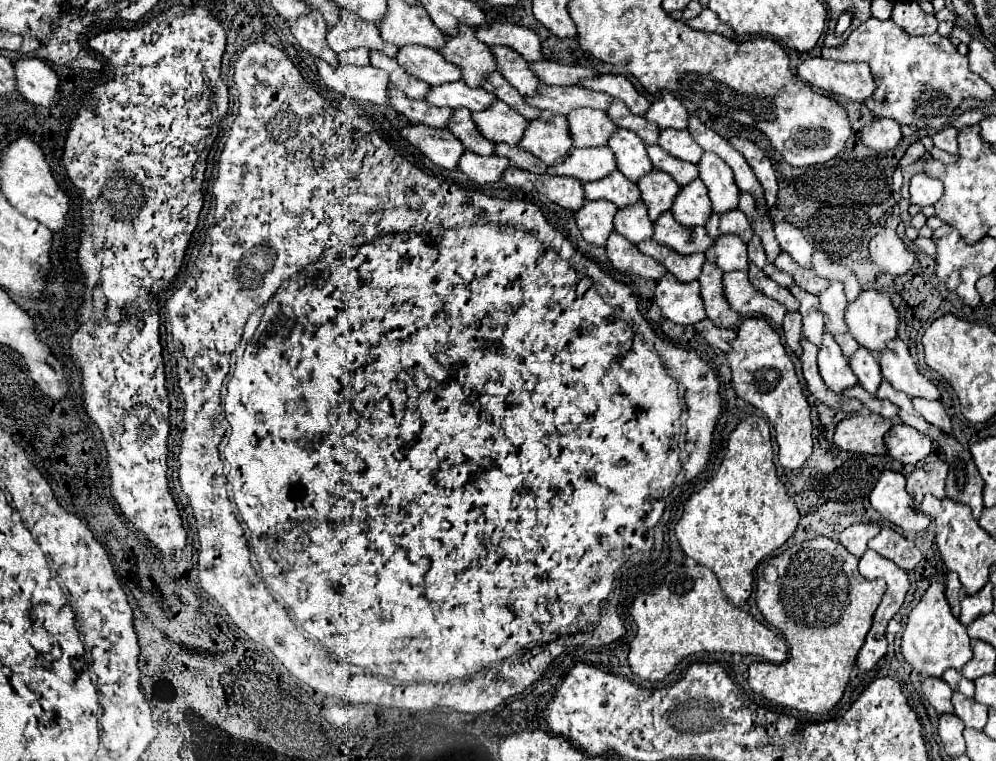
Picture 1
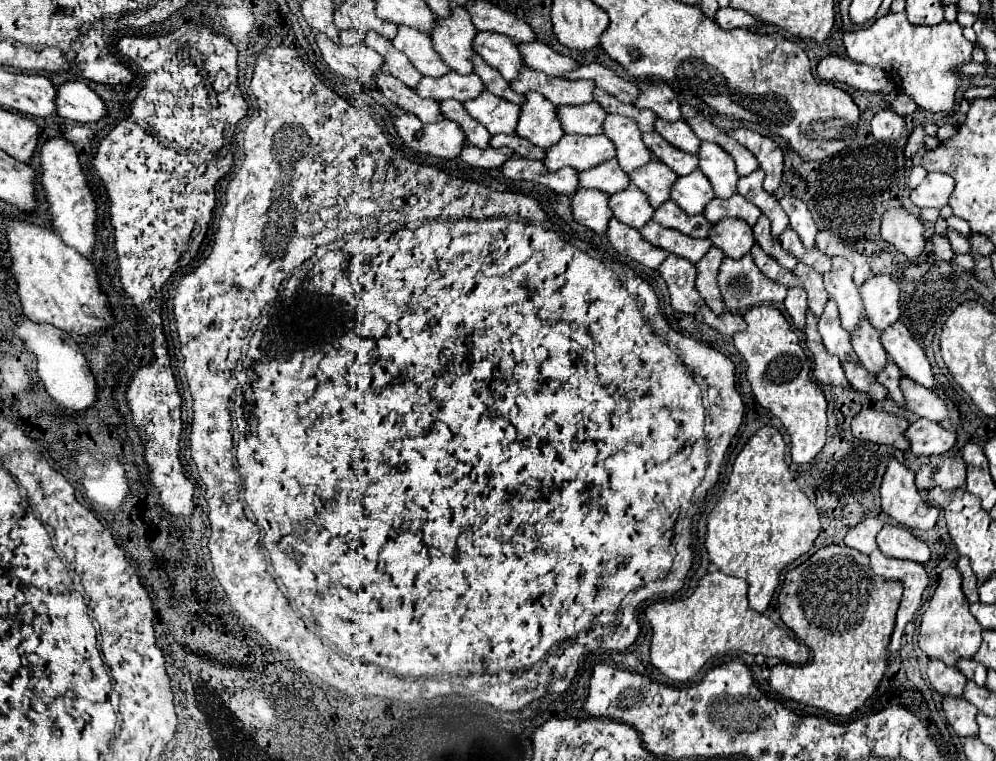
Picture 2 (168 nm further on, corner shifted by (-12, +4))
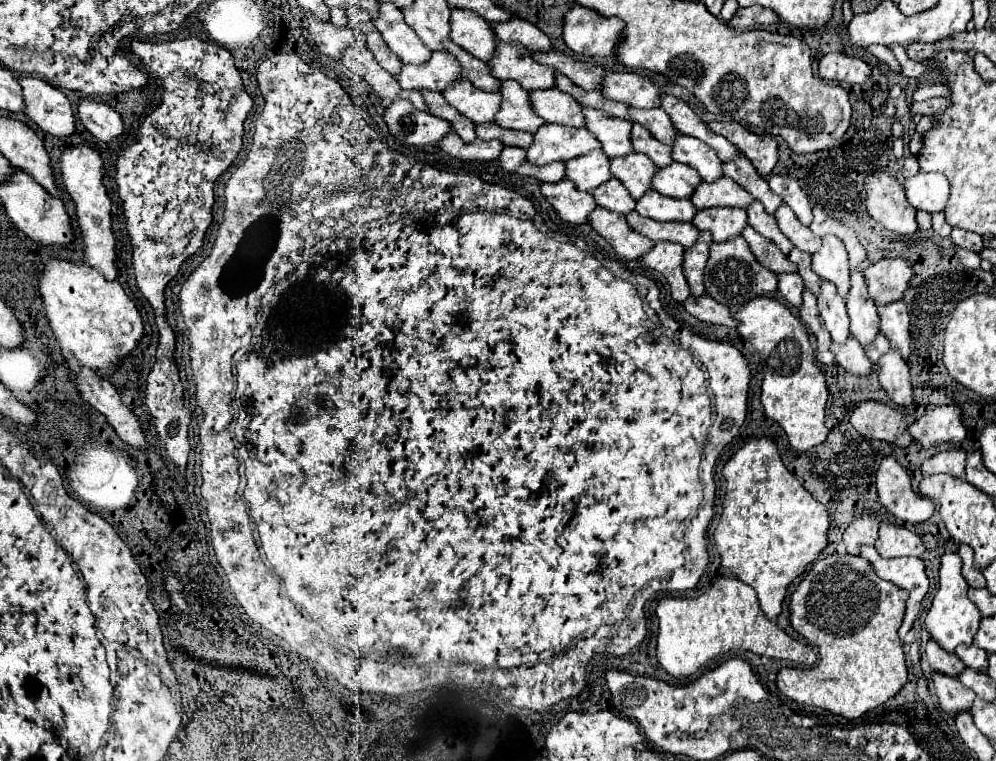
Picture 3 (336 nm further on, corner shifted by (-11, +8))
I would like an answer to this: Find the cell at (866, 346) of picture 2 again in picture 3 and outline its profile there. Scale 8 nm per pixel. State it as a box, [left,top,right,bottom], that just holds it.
[846,269,878,347]

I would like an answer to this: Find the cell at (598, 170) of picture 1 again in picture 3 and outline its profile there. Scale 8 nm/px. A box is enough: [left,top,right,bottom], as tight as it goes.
[528,123,602,165]

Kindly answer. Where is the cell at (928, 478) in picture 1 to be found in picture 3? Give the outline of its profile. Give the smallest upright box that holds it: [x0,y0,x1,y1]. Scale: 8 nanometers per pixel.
[922,449,966,477]

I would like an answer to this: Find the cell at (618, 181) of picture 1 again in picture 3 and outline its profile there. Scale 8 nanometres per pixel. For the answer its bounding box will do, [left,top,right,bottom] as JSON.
[566,149,612,191]

